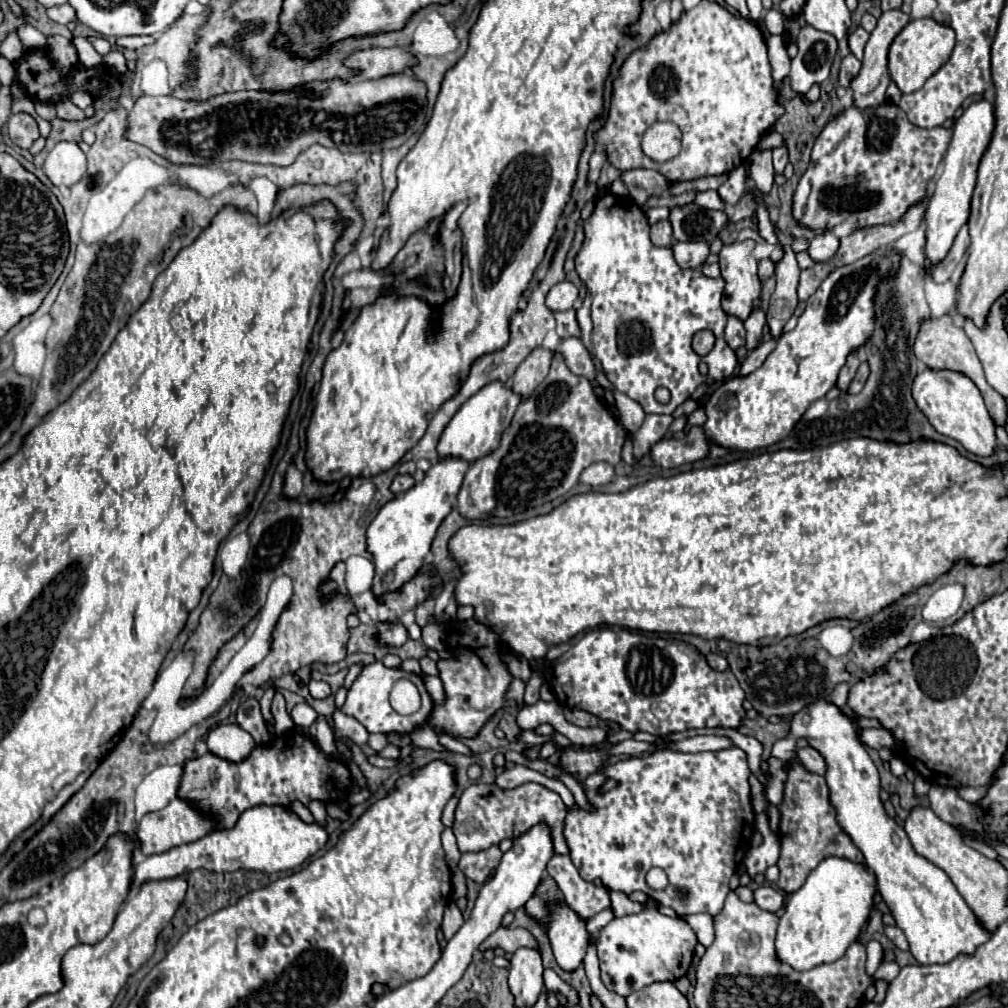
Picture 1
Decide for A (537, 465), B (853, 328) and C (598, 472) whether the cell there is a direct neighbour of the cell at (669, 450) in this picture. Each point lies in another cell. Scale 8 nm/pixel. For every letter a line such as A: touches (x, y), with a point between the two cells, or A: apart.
A: apart
B: touches (707, 434)
C: apart

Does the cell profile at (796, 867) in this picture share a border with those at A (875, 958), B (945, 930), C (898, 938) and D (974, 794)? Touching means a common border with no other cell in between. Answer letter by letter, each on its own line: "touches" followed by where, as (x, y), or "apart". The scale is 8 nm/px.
A: apart
B: touches (840, 824)
C: apart
D: apart

